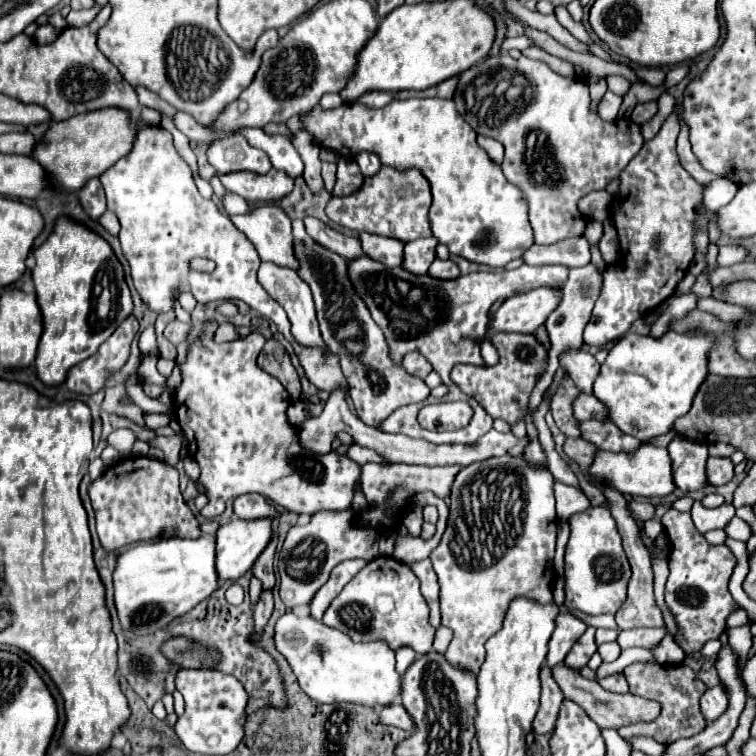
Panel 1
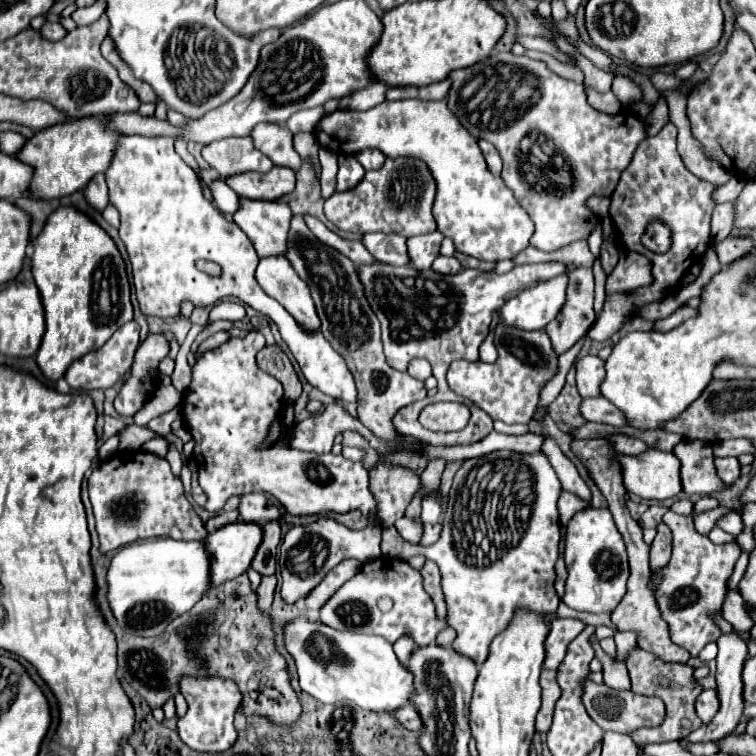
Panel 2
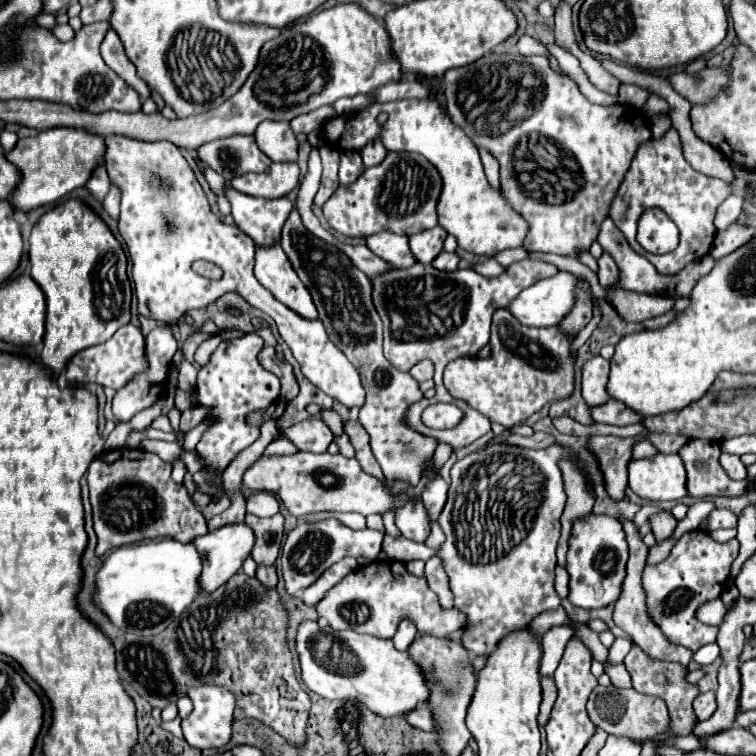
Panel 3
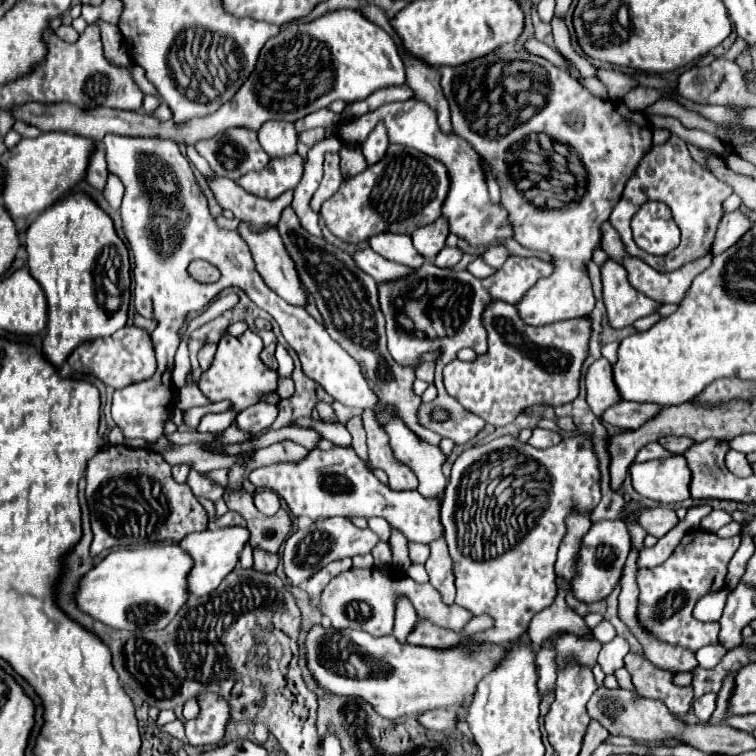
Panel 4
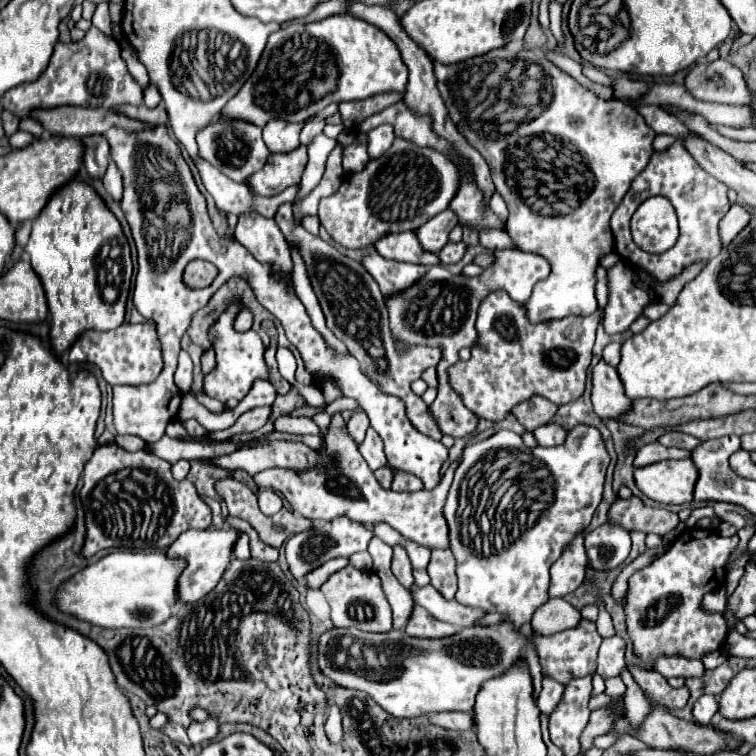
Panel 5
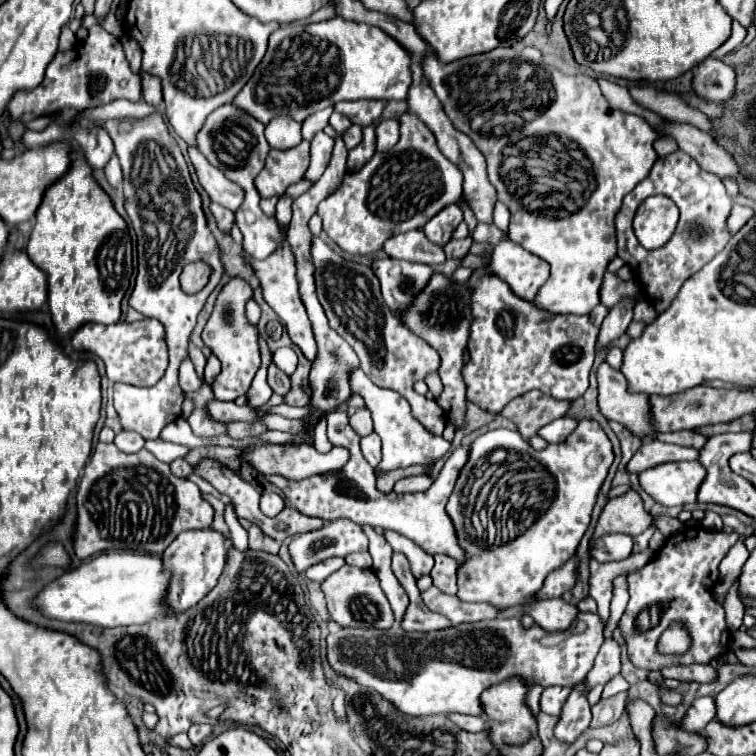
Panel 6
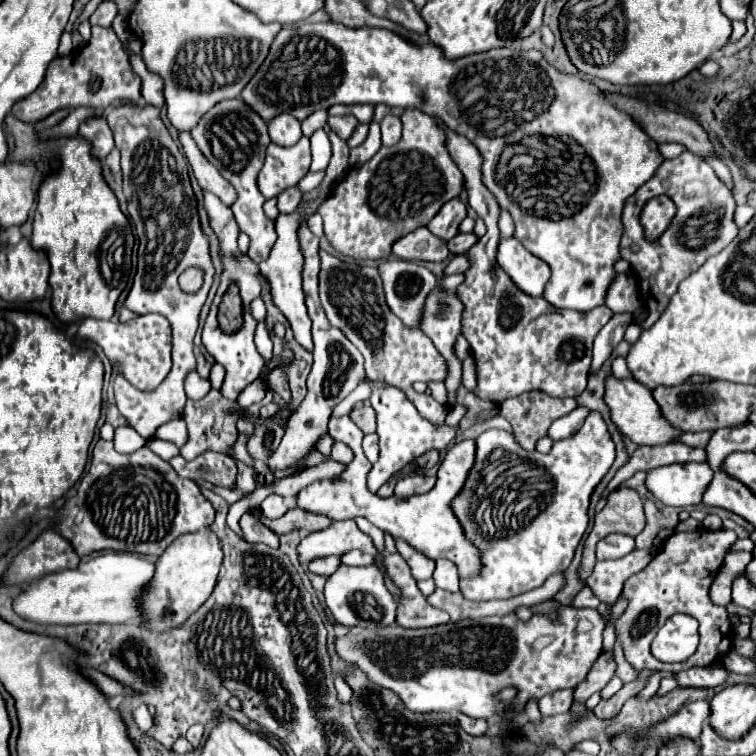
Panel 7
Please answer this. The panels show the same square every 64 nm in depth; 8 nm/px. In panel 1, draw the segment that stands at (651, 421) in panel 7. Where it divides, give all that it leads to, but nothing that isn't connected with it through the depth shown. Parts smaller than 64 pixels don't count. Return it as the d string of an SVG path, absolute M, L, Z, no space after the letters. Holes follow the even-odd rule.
M570 348L564 350L560 356L560 368L574 380L574 384L582 390L592 394L592 384L600 372L600 364L590 352L584 352L582 348Z

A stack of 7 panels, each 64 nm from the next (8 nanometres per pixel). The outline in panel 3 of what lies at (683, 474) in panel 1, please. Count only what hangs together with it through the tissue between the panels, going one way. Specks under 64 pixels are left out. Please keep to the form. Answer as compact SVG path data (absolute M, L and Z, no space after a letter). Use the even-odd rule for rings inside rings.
M688 440L680 448L686 468L686 490L694 498L706 496L740 496L746 492L746 480L736 482L724 476L718 456L720 446L710 440Z

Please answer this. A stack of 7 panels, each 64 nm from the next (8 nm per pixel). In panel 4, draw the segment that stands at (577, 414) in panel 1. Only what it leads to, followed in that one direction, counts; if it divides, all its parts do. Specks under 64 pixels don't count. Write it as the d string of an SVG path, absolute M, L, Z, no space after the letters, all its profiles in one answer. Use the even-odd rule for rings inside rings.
M622 400L622 402L612 404L610 408L606 408L600 418L604 422L616 426L616 428L636 430L646 420L656 416L658 412L660 412L660 406L654 406L654 404L636 404L636 402L624 402Z

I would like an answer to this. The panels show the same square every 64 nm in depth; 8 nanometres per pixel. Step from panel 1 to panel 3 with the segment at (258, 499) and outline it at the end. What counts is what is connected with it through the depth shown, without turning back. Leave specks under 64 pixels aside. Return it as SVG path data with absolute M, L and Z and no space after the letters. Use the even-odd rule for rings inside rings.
M254 492L246 498L246 514L270 518L270 516L278 514L278 502L268 492Z

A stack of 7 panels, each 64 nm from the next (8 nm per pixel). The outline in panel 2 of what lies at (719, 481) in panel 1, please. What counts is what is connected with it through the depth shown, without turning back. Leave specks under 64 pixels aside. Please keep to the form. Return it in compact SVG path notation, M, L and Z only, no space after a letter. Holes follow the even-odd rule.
M716 458L716 474L720 476L720 480L724 480L724 484L732 484L738 476L740 476L740 464L736 458Z

